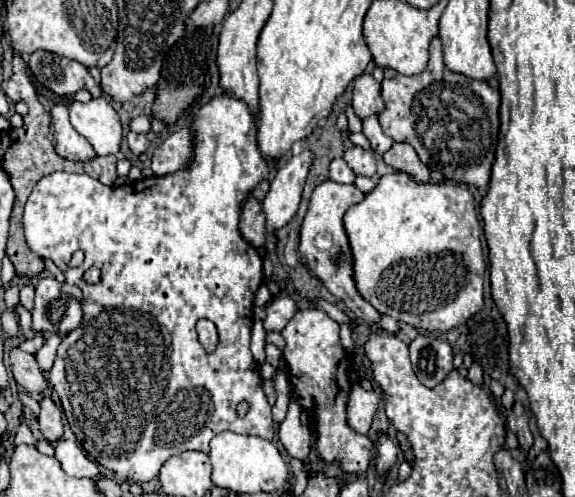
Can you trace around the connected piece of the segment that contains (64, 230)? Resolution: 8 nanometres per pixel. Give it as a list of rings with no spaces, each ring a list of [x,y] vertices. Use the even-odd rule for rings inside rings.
[[[220,93],[212,97],[208,103],[204,103],[192,123],[192,141],[194,141],[194,155],[192,161],[186,169],[180,169],[172,175],[164,177],[150,177],[150,179],[138,179],[130,181],[122,187],[108,187],[100,183],[98,179],[92,179],[88,175],[78,175],[78,173],[52,173],[42,177],[32,195],[26,201],[24,207],[24,235],[26,243],[38,257],[48,257],[52,259],[64,273],[66,283],[80,287],[82,291],[82,323],[66,335],[62,345],[58,347],[58,355],[54,361],[54,367],[50,369],[50,383],[56,389],[56,393],[62,399],[62,407],[66,413],[66,419],[78,439],[78,443],[88,451],[92,459],[96,459],[102,467],[114,471],[122,479],[130,481],[150,481],[158,477],[158,471],[166,463],[166,459],[194,449],[208,453],[208,443],[212,441],[214,435],[222,431],[234,431],[240,435],[258,435],[262,439],[272,439],[274,437],[274,425],[272,425],[272,411],[266,401],[266,395],[262,391],[262,381],[260,381],[260,365],[254,361],[250,353],[250,329],[252,329],[252,307],[254,307],[254,293],[264,281],[262,273],[262,257],[258,255],[256,247],[250,245],[242,233],[240,233],[240,215],[242,215],[242,205],[258,187],[262,179],[270,179],[270,167],[262,159],[258,145],[256,145],[256,115],[242,103],[242,99],[232,97],[230,93]],[[76,251],[84,251],[84,263],[80,267],[70,267],[70,259]],[[90,267],[98,267],[102,271],[102,281],[98,285],[88,285],[82,281],[82,273]],[[198,319],[210,319],[214,321],[218,329],[218,345],[212,353],[208,353],[196,335],[196,321]],[[248,401],[250,409],[244,417],[236,415],[236,405]]]

